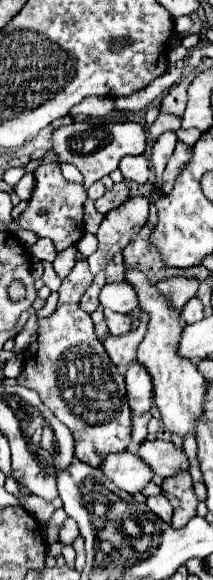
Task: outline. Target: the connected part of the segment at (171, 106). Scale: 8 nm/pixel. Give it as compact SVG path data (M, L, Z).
M184 77L176 87L172 87L162 103L160 103L160 113L170 113L170 115L176 115L176 117L182 117L184 113L184 107L186 107L186 89L188 89L188 81L190 77Z

